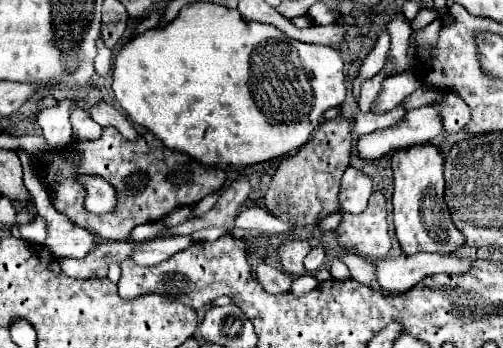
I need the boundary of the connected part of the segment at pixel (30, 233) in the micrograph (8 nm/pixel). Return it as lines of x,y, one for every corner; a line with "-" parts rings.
38,216
34,222
20,226
20,232
22,232
22,238
24,238
24,240
42,244
42,242
44,242
44,236
46,236
46,224
44,224
44,220

